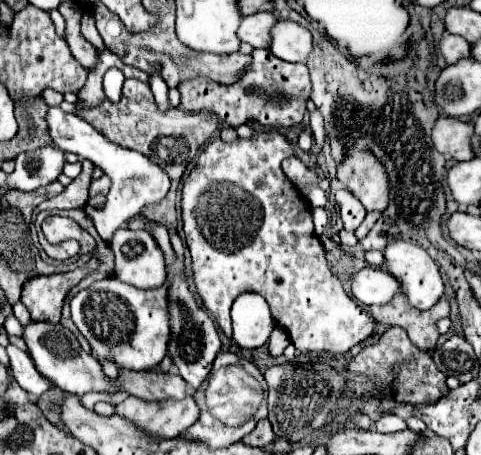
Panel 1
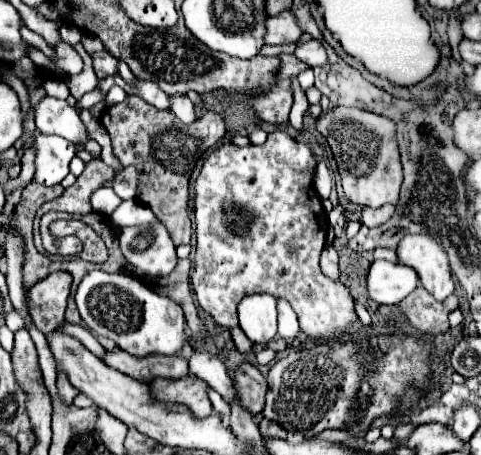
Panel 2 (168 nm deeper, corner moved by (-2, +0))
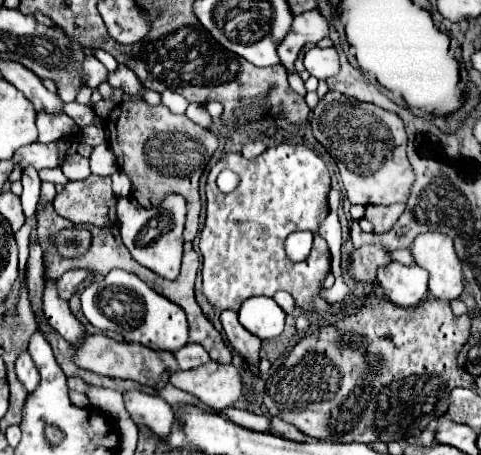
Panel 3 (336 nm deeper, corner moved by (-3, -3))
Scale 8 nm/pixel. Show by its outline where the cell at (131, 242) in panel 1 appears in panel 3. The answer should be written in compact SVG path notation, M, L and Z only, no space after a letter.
M167 194L159 208L143 208L133 198L119 198L117 200L117 226L121 230L123 244L129 248L131 256L145 268L153 270L155 274L175 280L181 268L183 256L183 228L187 216L187 202L179 194Z

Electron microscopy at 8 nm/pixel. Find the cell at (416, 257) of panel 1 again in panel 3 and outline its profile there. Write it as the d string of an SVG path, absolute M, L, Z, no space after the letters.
M441 232L419 234L411 246L415 264L429 272L429 292L439 300L455 300L463 292L463 268L453 240Z

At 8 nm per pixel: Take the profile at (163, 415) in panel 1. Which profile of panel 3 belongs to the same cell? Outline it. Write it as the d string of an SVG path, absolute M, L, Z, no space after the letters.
M209 360L193 370L179 370L169 380L173 386L197 396L205 406L221 412L233 406L243 392L239 368Z

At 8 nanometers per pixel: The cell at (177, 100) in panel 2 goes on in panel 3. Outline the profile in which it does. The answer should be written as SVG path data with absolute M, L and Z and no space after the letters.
M189 104L189 108L187 108L187 118L189 120L193 120L195 124L199 124L199 126L203 126L203 128L211 128L211 124L213 124L213 120L211 120L211 116L209 116L209 112L205 110L205 106L199 106L199 104Z

